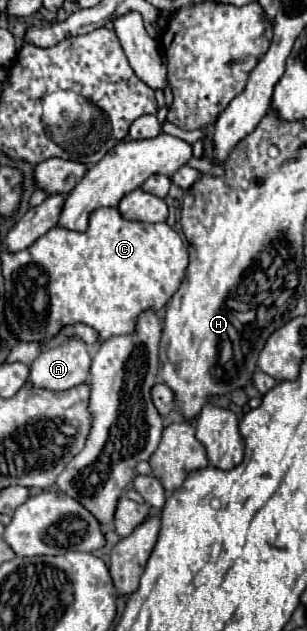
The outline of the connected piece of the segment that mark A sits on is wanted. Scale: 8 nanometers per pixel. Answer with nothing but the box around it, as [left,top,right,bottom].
[30,336,90,392]

